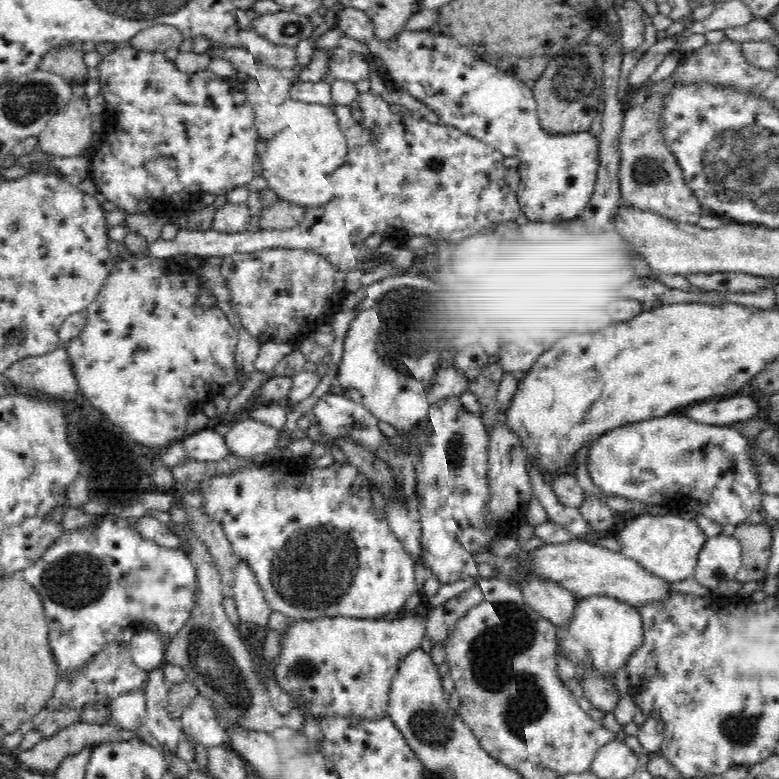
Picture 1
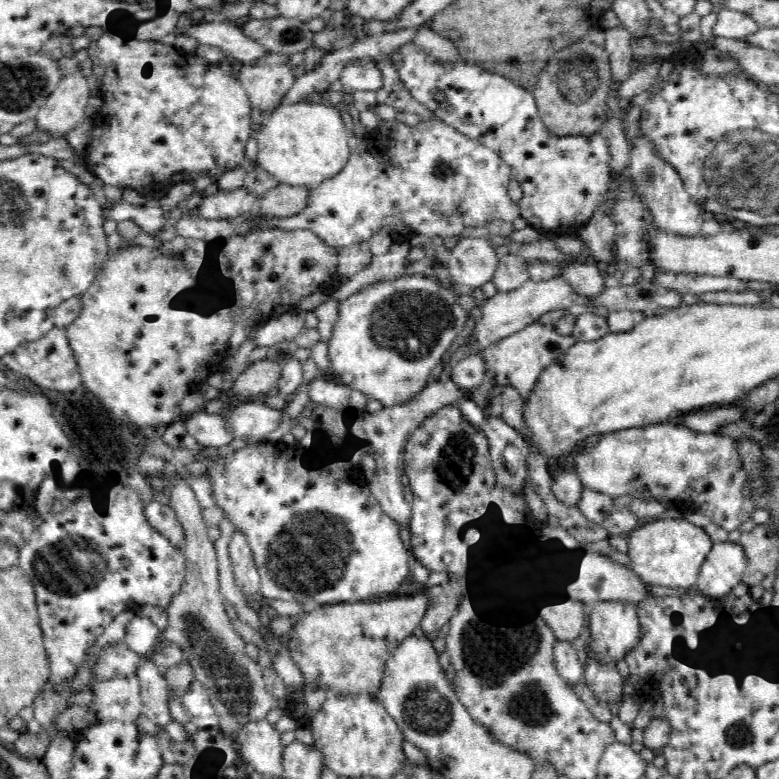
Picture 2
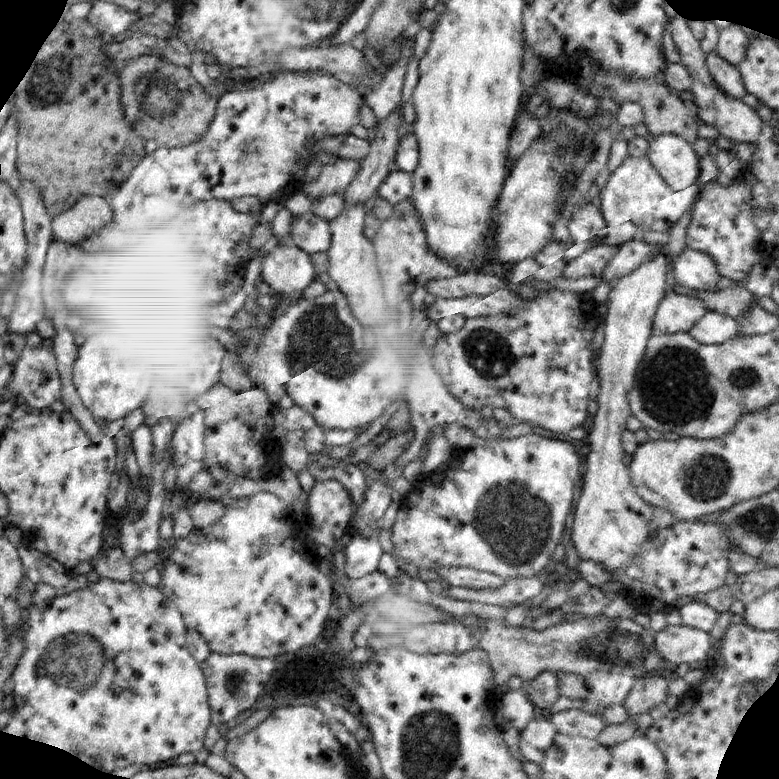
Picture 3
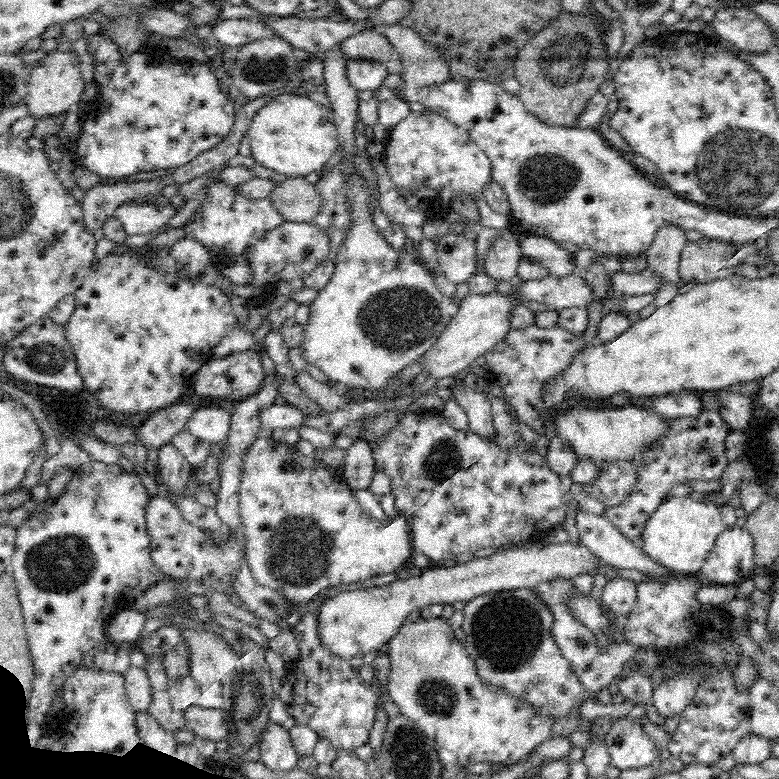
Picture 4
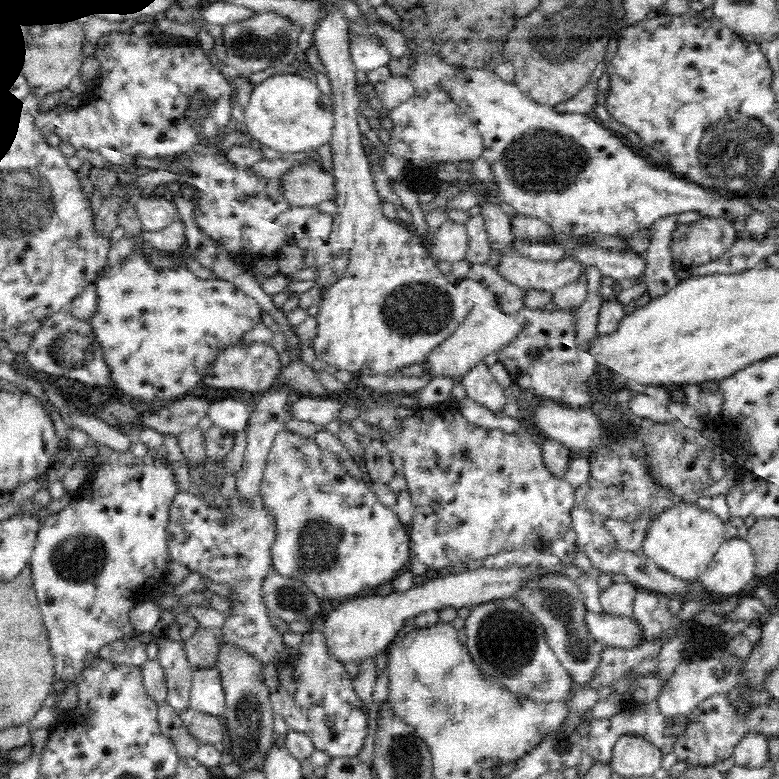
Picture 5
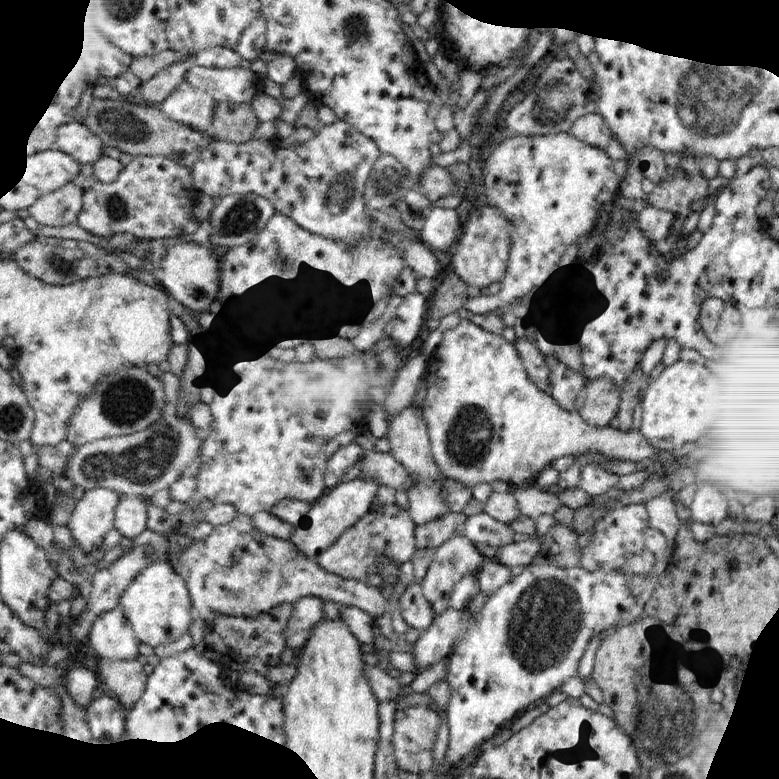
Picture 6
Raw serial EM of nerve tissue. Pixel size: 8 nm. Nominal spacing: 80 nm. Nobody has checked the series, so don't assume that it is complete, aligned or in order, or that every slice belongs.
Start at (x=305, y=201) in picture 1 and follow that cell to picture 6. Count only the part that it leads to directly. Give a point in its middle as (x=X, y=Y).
(x=686, y=402)

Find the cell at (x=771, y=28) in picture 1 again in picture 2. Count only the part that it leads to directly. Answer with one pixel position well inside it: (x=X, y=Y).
(x=775, y=39)

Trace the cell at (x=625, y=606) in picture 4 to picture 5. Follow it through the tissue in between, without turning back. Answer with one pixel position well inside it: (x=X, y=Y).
(x=619, y=600)

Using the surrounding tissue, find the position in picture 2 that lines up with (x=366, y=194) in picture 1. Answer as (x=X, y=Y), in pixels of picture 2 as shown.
(x=370, y=205)

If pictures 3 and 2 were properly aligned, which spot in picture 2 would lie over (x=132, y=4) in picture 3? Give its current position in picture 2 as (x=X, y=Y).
(x=649, y=7)

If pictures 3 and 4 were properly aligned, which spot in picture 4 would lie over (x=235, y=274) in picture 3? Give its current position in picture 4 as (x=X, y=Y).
(x=433, y=216)

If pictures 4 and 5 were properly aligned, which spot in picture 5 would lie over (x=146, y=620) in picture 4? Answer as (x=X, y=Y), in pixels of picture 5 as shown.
(x=166, y=619)

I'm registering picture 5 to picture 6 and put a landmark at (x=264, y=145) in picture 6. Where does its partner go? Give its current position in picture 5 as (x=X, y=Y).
(x=217, y=600)

